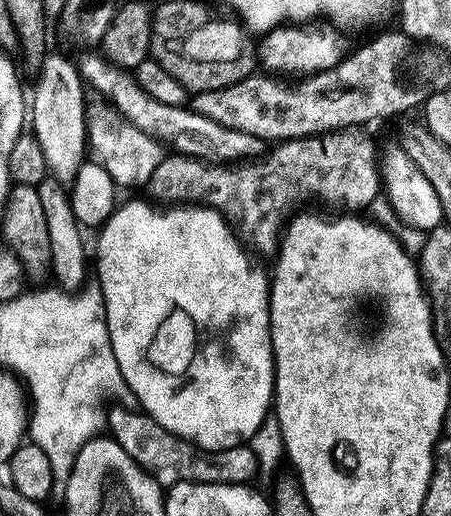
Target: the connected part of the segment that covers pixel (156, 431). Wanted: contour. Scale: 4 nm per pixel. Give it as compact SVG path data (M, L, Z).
M116 407L110 413L111 432L120 430L124 437L133 435L130 459L134 459L162 487L177 485L179 481L193 481L207 485L230 485L251 482L251 477L260 469L260 461L251 444L235 445L222 451L210 451L193 445L185 437L166 431L153 417L143 411L129 411Z

